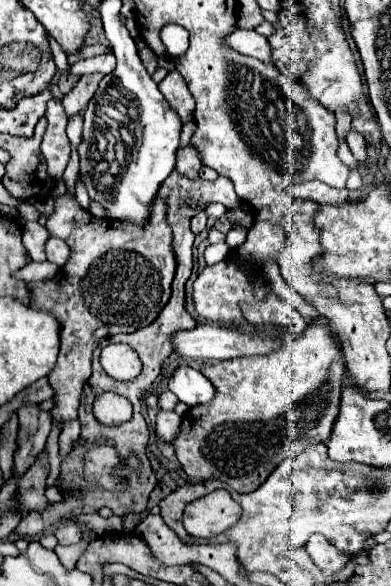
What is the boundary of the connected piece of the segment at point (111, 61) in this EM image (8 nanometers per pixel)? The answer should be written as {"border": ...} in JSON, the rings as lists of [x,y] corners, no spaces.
{"border":[[[113,53],[107,55],[99,55],[93,59],[85,59],[83,63],[75,63],[73,65],[73,73],[75,75],[87,75],[87,73],[101,73],[101,75],[109,75],[113,73],[117,67],[117,59]]]}

